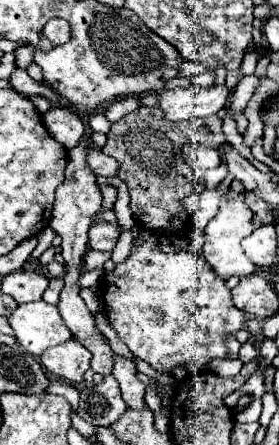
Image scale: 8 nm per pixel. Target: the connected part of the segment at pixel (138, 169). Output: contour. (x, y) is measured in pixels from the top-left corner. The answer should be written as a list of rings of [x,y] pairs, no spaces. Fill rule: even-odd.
[[[139,107],[135,113],[129,113],[127,117],[111,125],[107,133],[107,143],[101,151],[119,161],[117,177],[123,179],[129,187],[129,207],[139,227],[155,235],[191,233],[193,215],[189,215],[189,211],[183,207],[183,197],[195,189],[195,181],[199,179],[195,177],[193,167],[183,161],[183,145],[205,143],[205,147],[217,149],[219,143],[225,143],[227,139],[223,131],[207,129],[213,123],[219,123],[221,127],[221,119],[217,121],[211,117],[191,119],[185,123],[171,123],[163,119],[163,113],[157,107]]]

